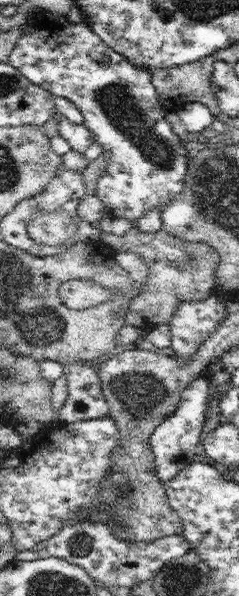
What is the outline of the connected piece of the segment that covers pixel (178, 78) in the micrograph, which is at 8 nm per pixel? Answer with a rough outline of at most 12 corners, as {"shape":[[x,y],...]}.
{"shape":[[216,54],[150,68],[160,106],[202,103],[223,117],[212,87]]}

